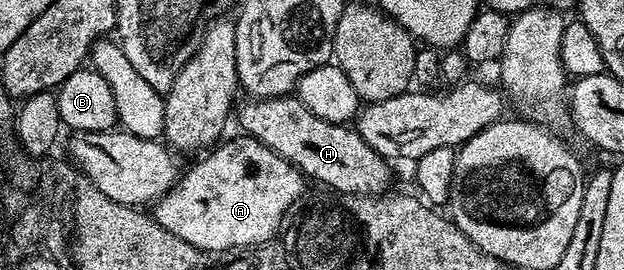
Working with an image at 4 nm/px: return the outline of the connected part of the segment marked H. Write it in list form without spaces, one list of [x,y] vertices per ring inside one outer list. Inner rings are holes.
[[[294,94],[271,100],[250,98],[245,102],[236,112],[236,120],[242,123],[241,131],[280,154],[280,158],[299,168],[311,181],[319,180],[338,194],[381,196],[391,191],[387,157],[372,150],[353,127],[316,118]]]

